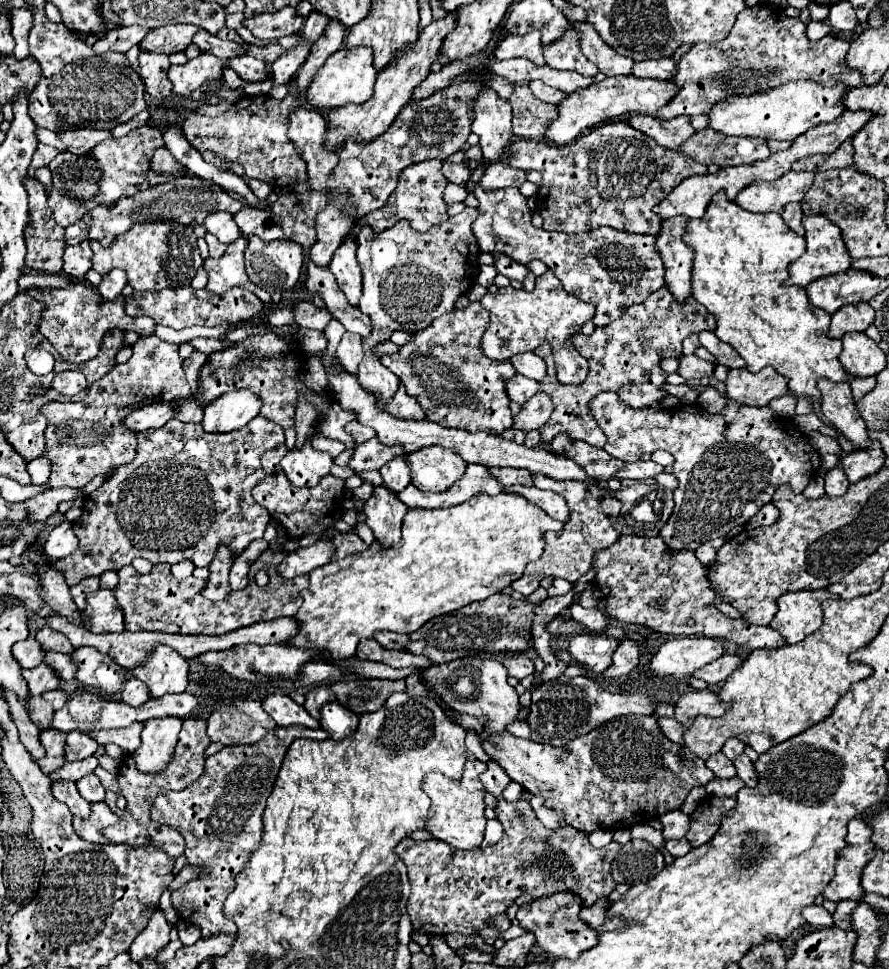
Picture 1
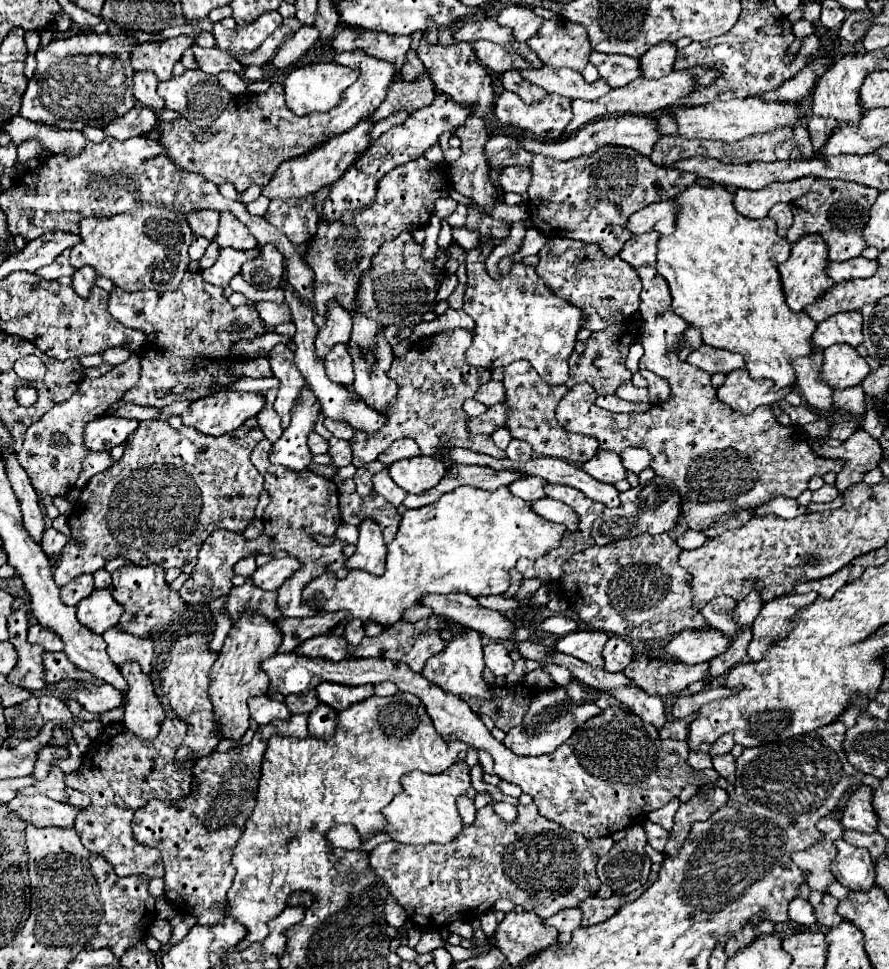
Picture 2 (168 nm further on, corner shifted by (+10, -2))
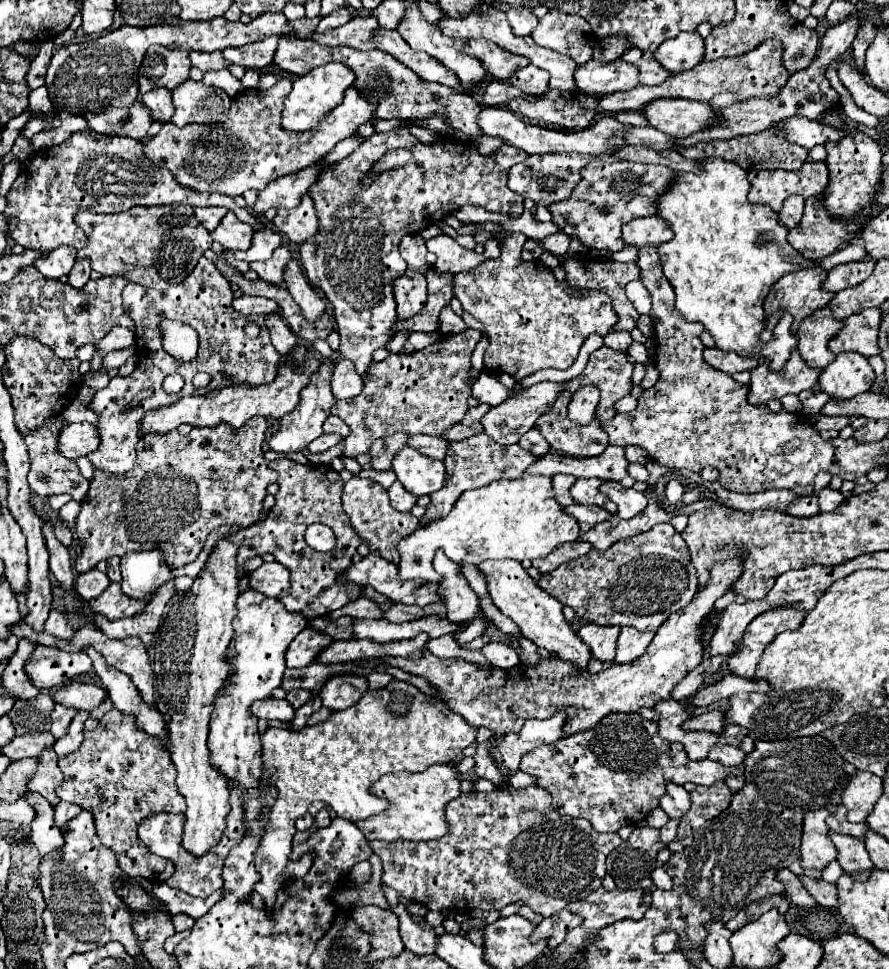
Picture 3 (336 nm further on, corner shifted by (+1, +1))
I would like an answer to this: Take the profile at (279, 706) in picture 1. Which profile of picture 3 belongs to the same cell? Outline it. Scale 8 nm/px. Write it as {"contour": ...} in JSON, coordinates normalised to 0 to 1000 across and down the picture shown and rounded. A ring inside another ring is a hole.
{"contour":[[[295,721],[295,723],[288,723],[281,730],[281,736],[288,742],[299,742],[299,744],[304,744],[304,742],[328,744],[331,742],[331,732],[319,721]]]}

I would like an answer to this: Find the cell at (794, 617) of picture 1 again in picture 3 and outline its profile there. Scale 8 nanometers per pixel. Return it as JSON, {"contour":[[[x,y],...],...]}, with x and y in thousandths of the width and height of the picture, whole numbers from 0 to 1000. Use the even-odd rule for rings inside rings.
{"contour":[[[873,628],[871,633],[859,633],[850,637],[837,651],[830,670],[819,678],[821,695],[846,701],[850,695],[850,686],[859,670],[877,655],[880,651],[900,649],[907,635],[898,633],[898,628]]]}

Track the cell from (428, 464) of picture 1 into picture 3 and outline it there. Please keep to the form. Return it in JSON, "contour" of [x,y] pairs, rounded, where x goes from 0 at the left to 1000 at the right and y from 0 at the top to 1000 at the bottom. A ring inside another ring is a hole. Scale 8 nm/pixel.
{"contour":[[[459,459],[443,470],[441,486],[445,488],[452,503],[468,513],[493,507],[502,496],[497,476],[484,474]]]}

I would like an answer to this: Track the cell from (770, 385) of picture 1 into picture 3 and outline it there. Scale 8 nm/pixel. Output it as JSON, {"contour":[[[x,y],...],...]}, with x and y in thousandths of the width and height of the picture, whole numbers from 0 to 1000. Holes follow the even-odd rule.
{"contour":[[[895,361],[884,373],[884,379],[877,383],[866,383],[862,377],[846,381],[841,414],[846,418],[862,418],[866,412],[877,412],[886,406],[898,408],[904,401],[913,401],[920,387],[922,381],[907,377]]]}

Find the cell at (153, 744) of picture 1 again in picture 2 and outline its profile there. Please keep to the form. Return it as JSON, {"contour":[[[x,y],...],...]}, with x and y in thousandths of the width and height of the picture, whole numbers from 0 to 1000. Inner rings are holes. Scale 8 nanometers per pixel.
{"contour":[[[150,683],[138,685],[136,696],[145,706],[138,749],[159,764],[177,762],[181,745],[186,743],[186,731],[172,712],[172,704]]]}

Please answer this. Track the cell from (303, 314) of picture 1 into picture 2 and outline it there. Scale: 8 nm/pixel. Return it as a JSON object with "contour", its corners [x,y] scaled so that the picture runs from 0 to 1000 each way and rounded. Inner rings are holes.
{"contour":[[[289,312],[287,314],[294,330],[298,330],[298,336],[300,338],[309,338],[312,334],[318,334],[318,332],[330,332],[327,328],[327,318],[323,312],[318,314],[309,314],[309,312]]]}

